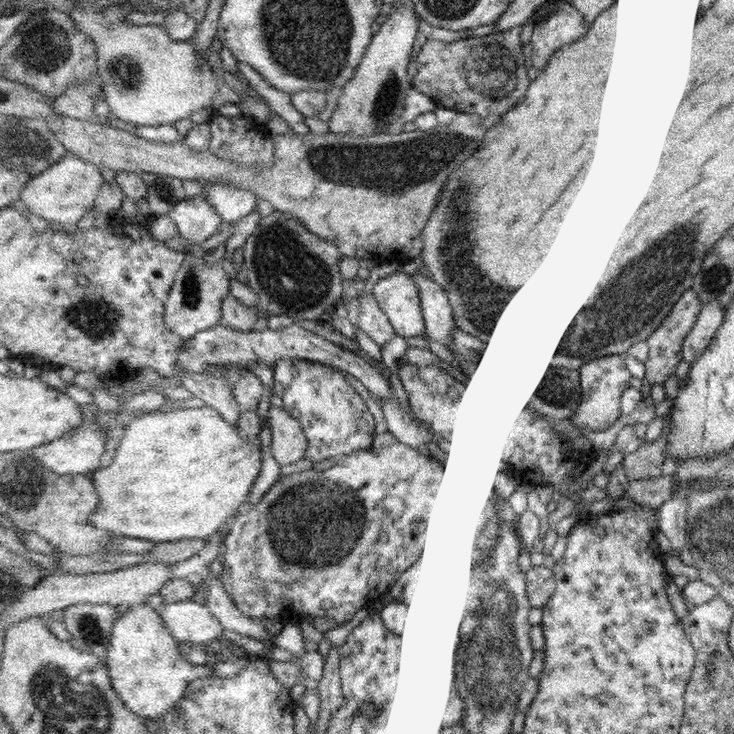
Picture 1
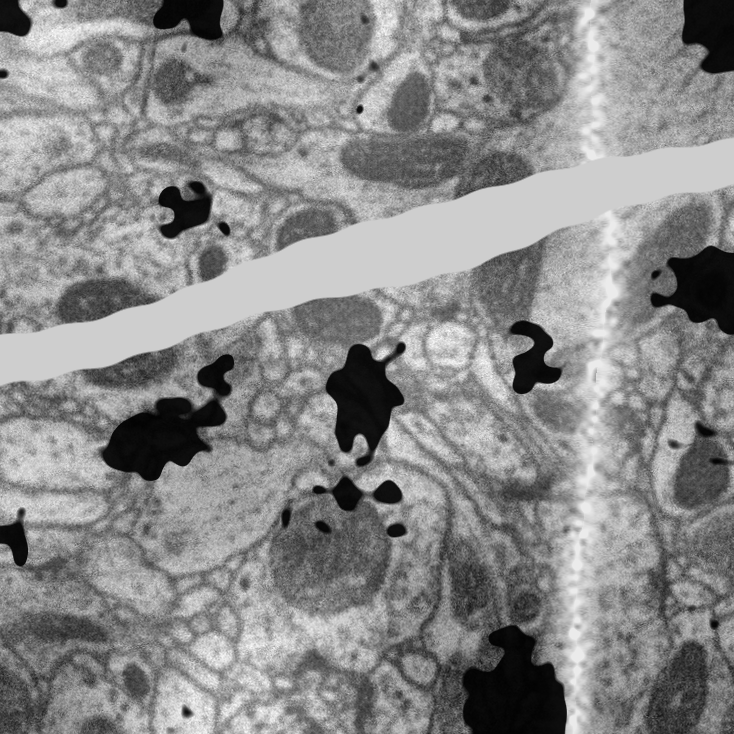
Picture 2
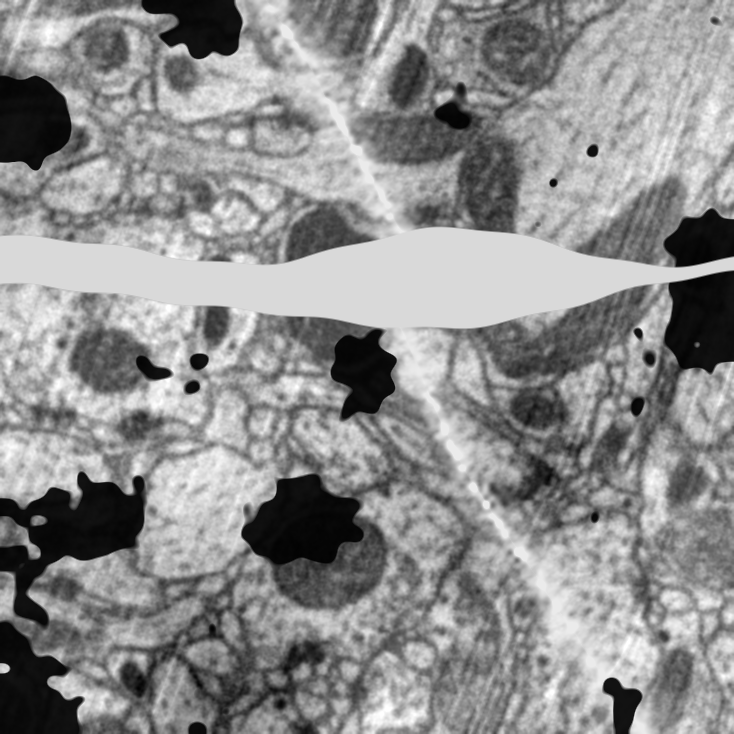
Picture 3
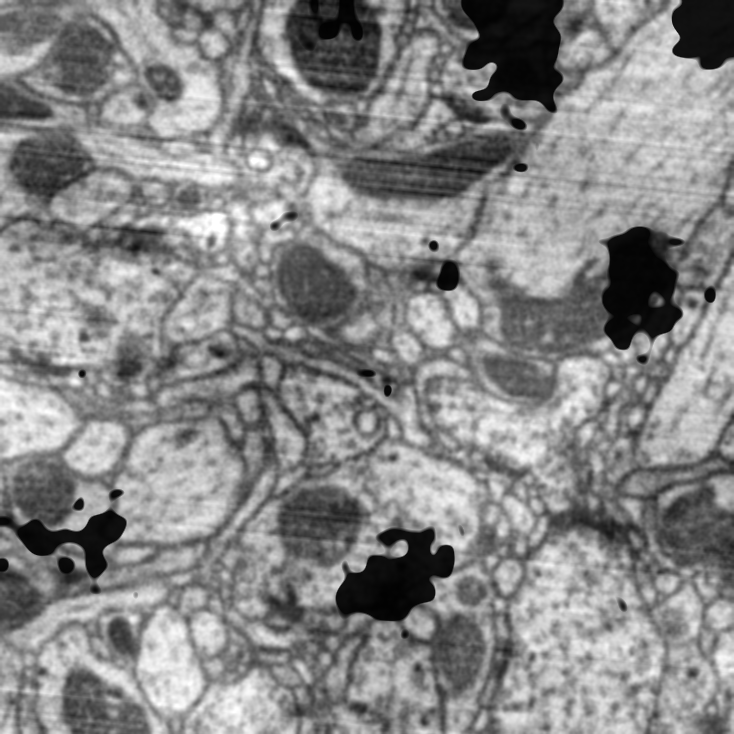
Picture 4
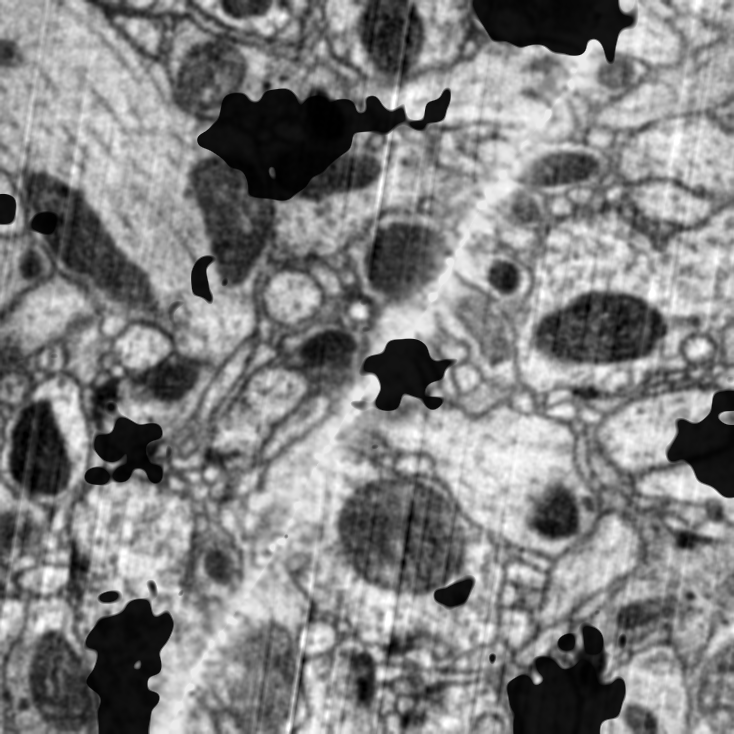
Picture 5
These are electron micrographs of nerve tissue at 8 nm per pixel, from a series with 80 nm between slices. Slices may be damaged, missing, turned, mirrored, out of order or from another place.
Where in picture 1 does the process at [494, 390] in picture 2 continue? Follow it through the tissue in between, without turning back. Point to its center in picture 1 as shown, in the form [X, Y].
[441, 320]

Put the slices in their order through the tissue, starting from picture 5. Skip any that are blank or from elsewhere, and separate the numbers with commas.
5, 2, 3, 1, 4

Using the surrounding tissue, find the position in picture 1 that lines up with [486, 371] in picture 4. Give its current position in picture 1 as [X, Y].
[455, 360]

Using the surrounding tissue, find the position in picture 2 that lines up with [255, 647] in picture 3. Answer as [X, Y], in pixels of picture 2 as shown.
[254, 645]

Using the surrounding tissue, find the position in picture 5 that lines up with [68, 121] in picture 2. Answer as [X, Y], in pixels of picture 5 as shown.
[657, 135]

